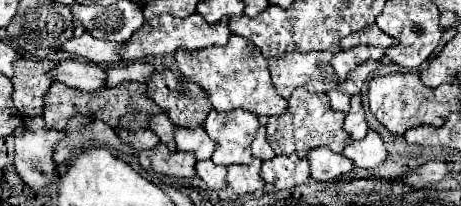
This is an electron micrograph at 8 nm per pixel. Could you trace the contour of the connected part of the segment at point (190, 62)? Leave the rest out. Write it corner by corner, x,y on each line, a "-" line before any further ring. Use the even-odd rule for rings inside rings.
233,35
227,45
211,45
201,51
177,51
175,53
175,67
177,71
189,81
199,87
209,97
209,103
215,109
231,111
231,109
247,109
255,115
281,115
287,109
287,101
277,95
275,87
271,85
271,75
267,67
267,59
251,41
245,37

